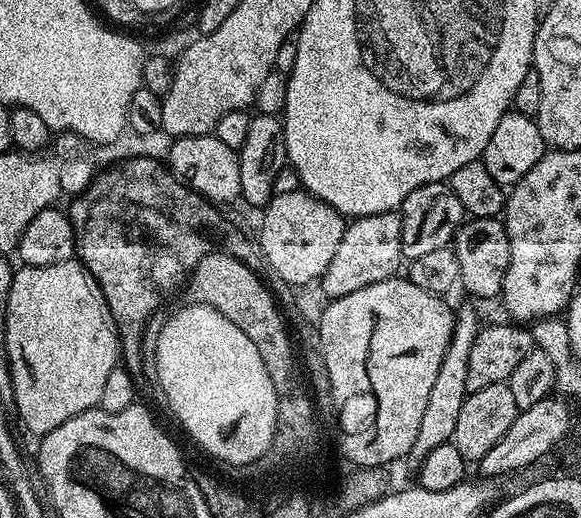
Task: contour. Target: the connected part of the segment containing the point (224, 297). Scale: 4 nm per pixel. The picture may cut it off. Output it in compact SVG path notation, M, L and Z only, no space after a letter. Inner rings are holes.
M223 249L214 250L202 257L202 261L198 261L198 265L191 268L190 275L192 280L188 283L188 291L193 295L191 298L195 302L210 305L218 309L218 313L230 317L230 321L234 321L234 325L238 325L238 329L242 329L242 333L246 333L246 337L254 341L258 353L262 353L262 361L274 385L278 389L287 388L288 378L292 375L294 343L292 339L288 340L290 331L289 328L288 331L284 328L285 316L282 314L277 296L270 290L269 285L267 287L260 280L261 276L249 269L241 259L237 259L235 254Z

